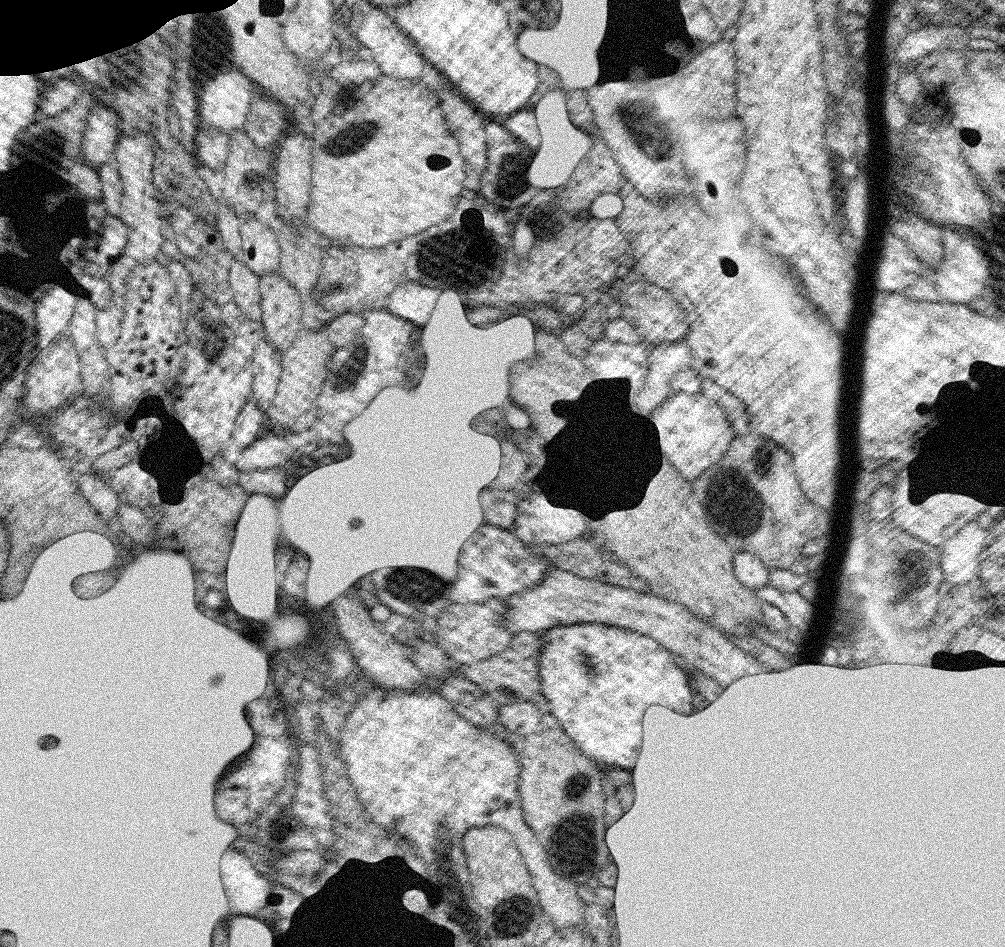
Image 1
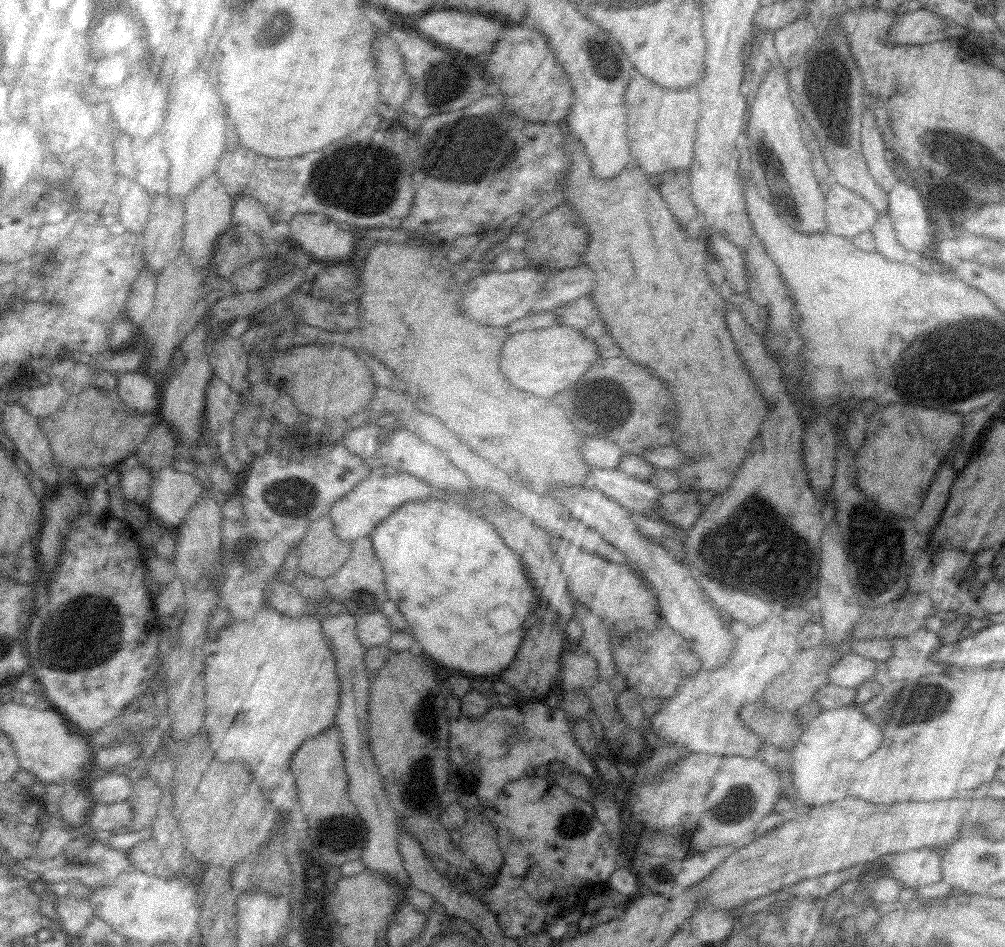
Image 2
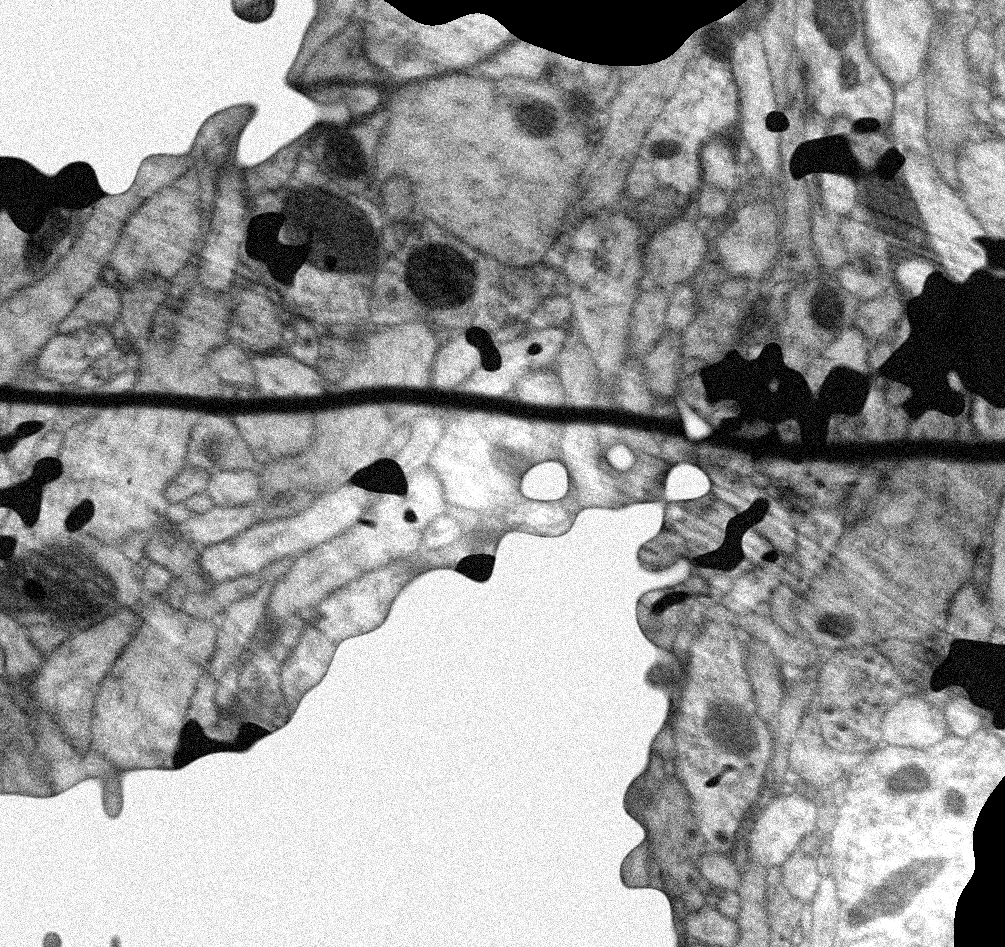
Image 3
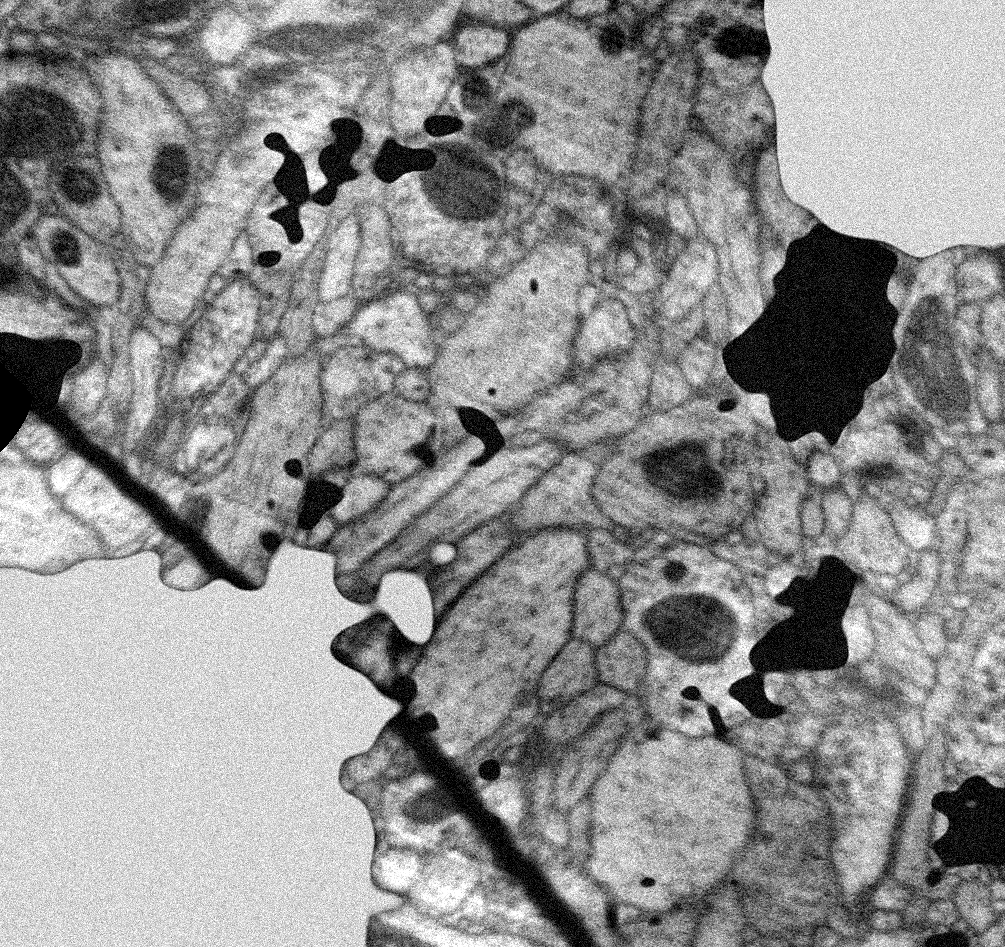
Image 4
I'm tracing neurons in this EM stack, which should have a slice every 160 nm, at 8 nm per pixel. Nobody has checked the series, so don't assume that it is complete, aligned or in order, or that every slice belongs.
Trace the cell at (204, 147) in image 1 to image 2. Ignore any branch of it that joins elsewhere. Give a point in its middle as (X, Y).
(113, 68)

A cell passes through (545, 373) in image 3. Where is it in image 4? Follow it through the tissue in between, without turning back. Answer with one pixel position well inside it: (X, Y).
(695, 364)

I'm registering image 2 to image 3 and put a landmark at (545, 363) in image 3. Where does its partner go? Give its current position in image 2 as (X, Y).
(235, 240)

